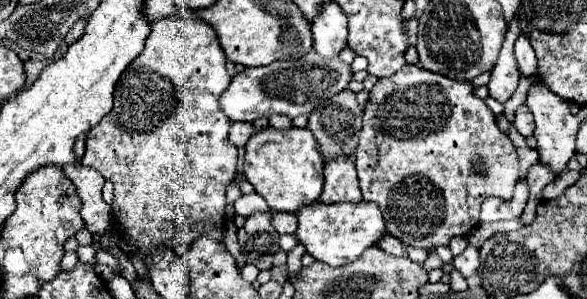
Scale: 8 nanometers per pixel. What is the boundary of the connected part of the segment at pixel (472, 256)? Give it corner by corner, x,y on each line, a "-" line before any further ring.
469,244
463,254
459,254
459,256
453,258
453,266
455,266
465,278
473,276
473,274
477,272
477,268
479,268
479,250

